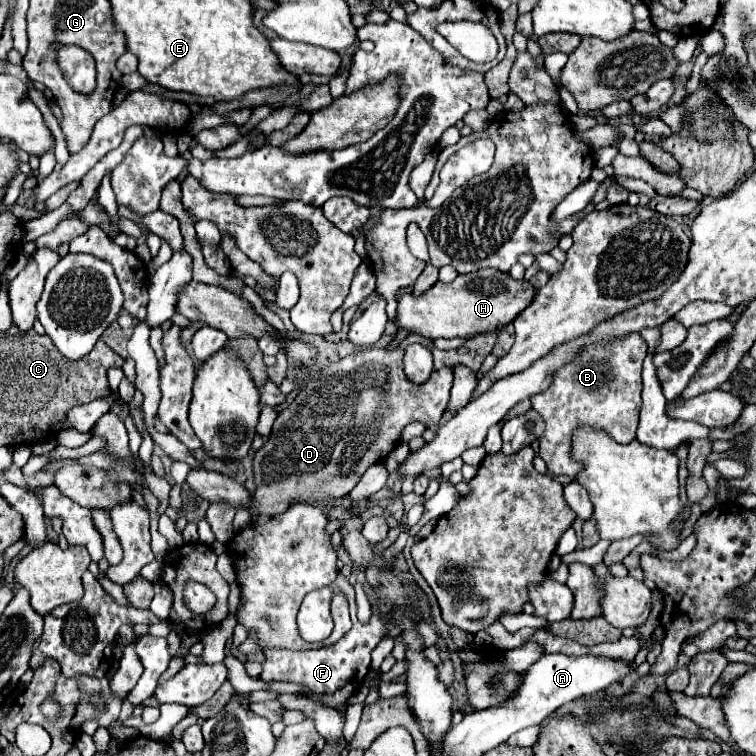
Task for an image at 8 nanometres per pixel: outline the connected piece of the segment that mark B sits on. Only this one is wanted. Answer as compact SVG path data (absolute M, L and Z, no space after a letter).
M638 333L616 337L610 341L584 345L578 355L554 373L550 387L532 395L532 407L546 419L546 431L540 437L540 457L554 475L574 475L580 463L570 459L570 437L580 425L600 427L616 443L630 443L636 437L638 413L642 407L642 361L646 343Z

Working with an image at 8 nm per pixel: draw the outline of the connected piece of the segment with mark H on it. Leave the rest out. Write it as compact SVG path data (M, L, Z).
M480 269L468 275L458 275L452 283L436 281L422 295L406 291L398 299L394 325L408 329L414 335L426 339L452 339L452 337L476 337L480 333L496 331L510 323L536 295L536 289L528 281L514 281L496 269Z

